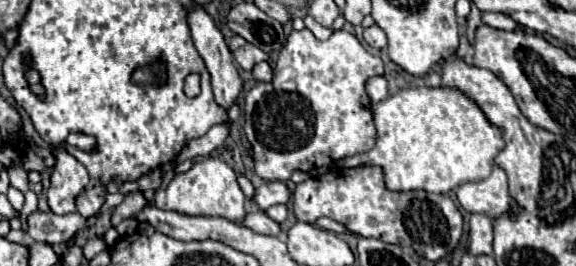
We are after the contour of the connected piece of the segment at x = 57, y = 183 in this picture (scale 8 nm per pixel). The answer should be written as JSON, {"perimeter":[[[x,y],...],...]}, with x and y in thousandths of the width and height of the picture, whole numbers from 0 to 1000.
{"perimeter":[[[99,553],[95,575],[99,613],[89,643],[89,703],[82,711],[82,748],[92,801],[113,808],[130,793],[130,741],[155,688],[155,650],[109,553]]]}

